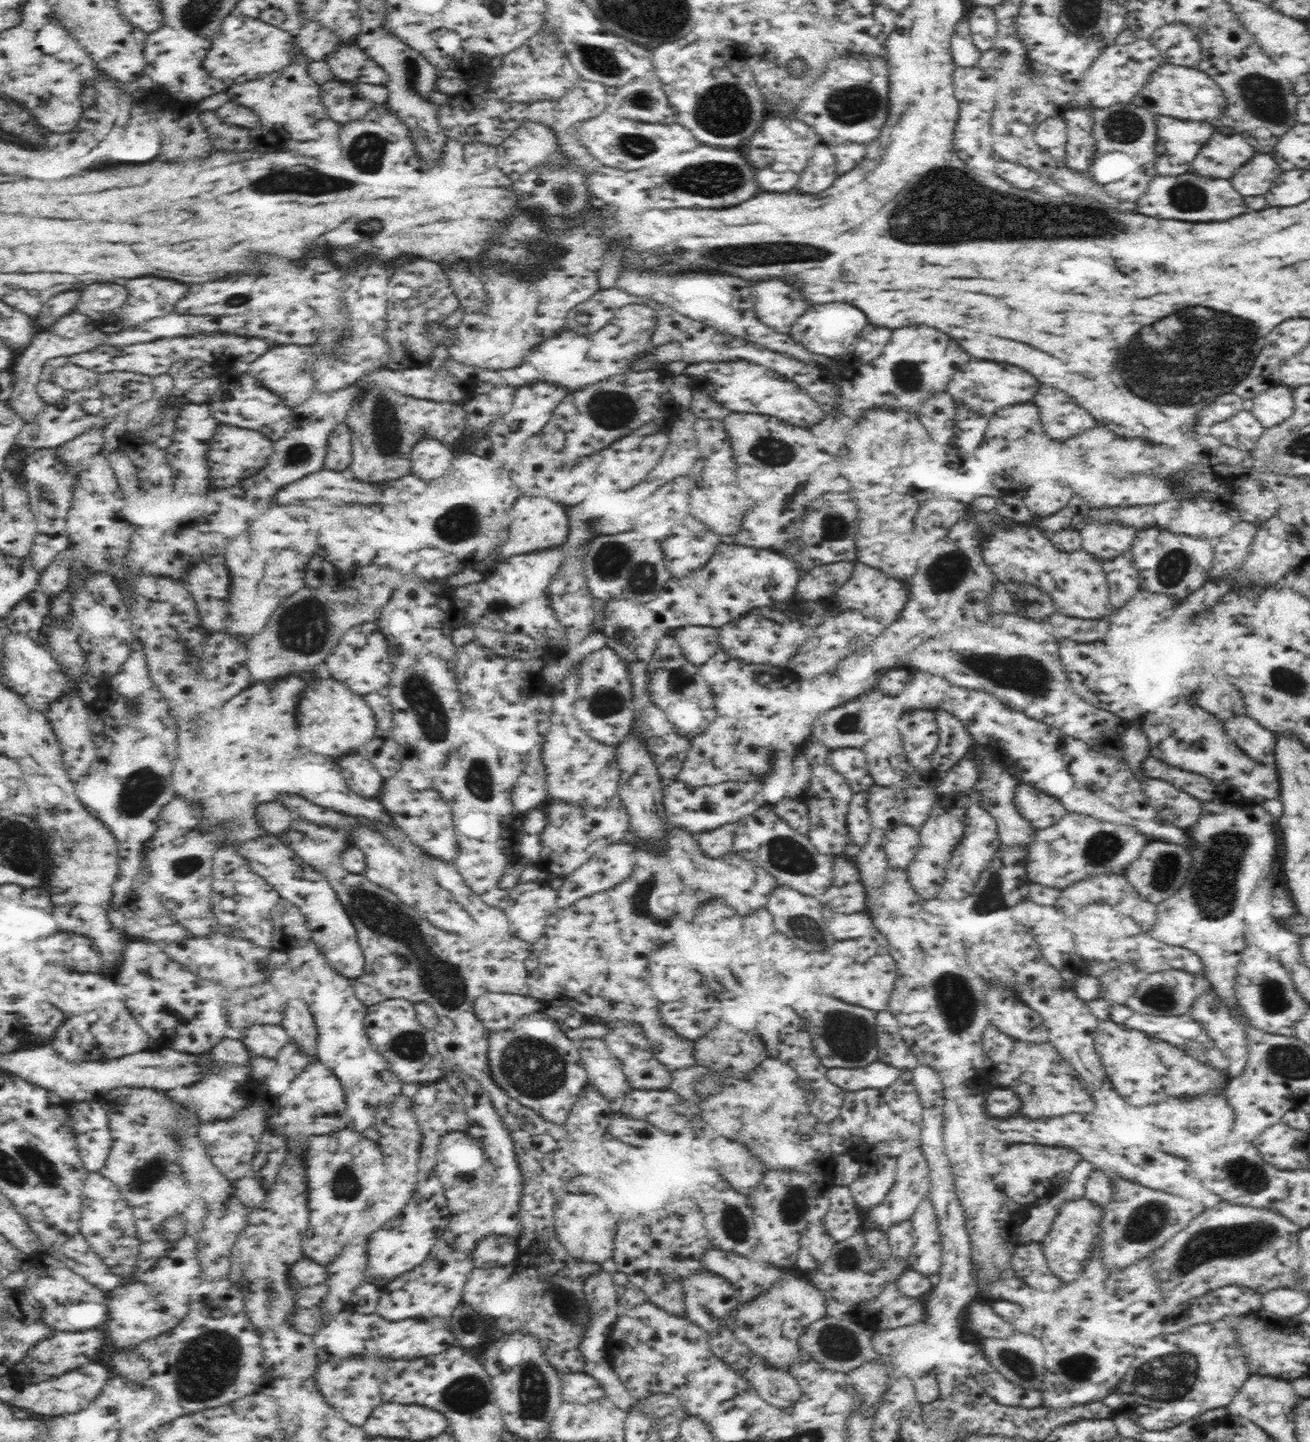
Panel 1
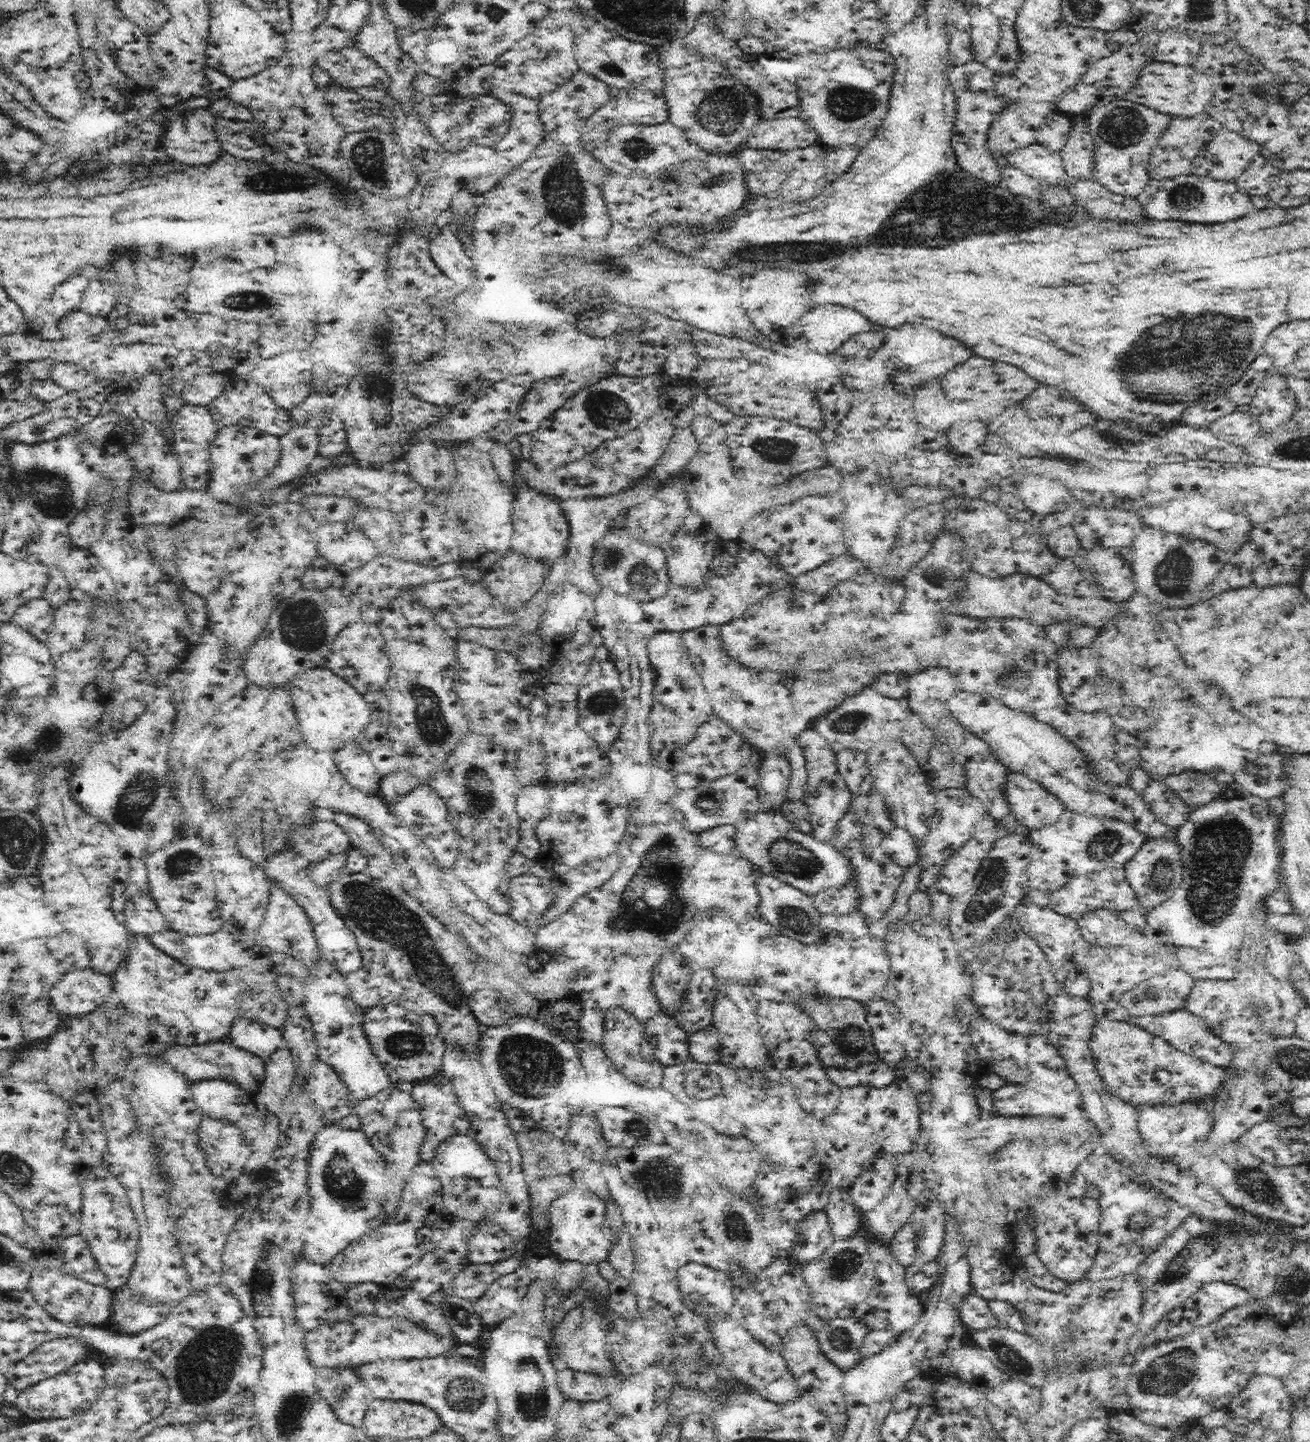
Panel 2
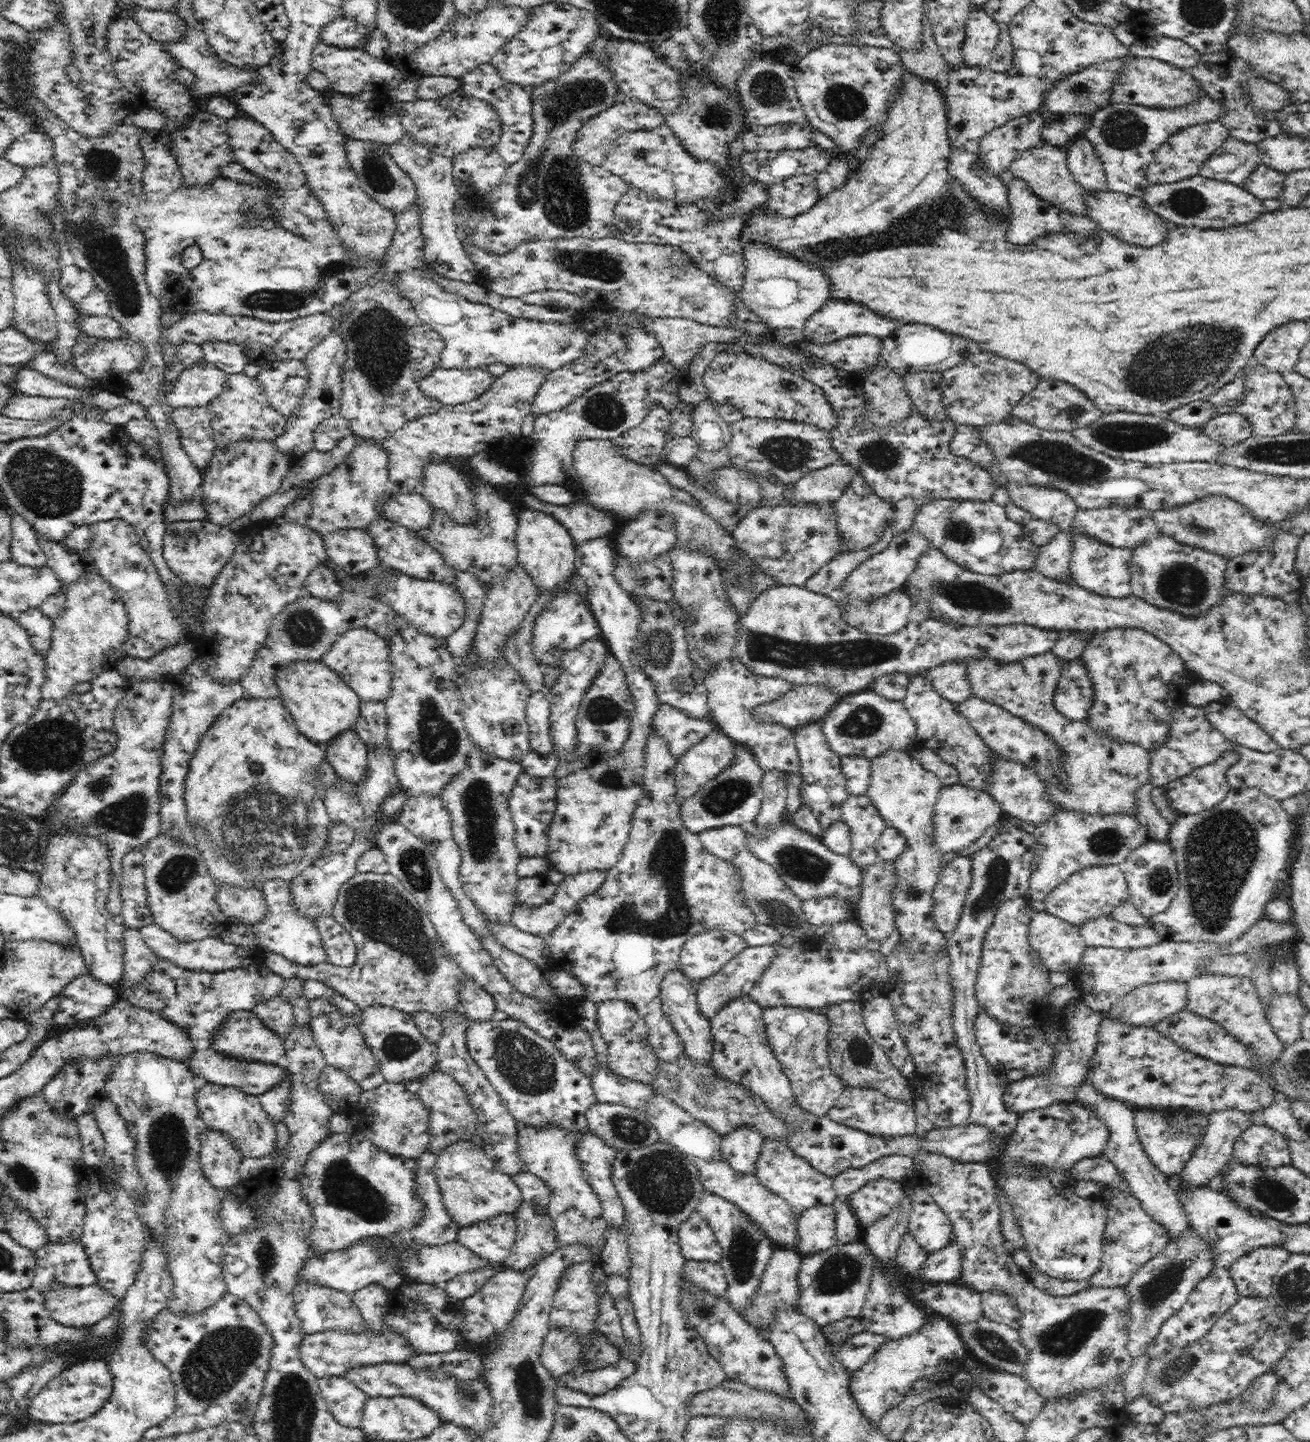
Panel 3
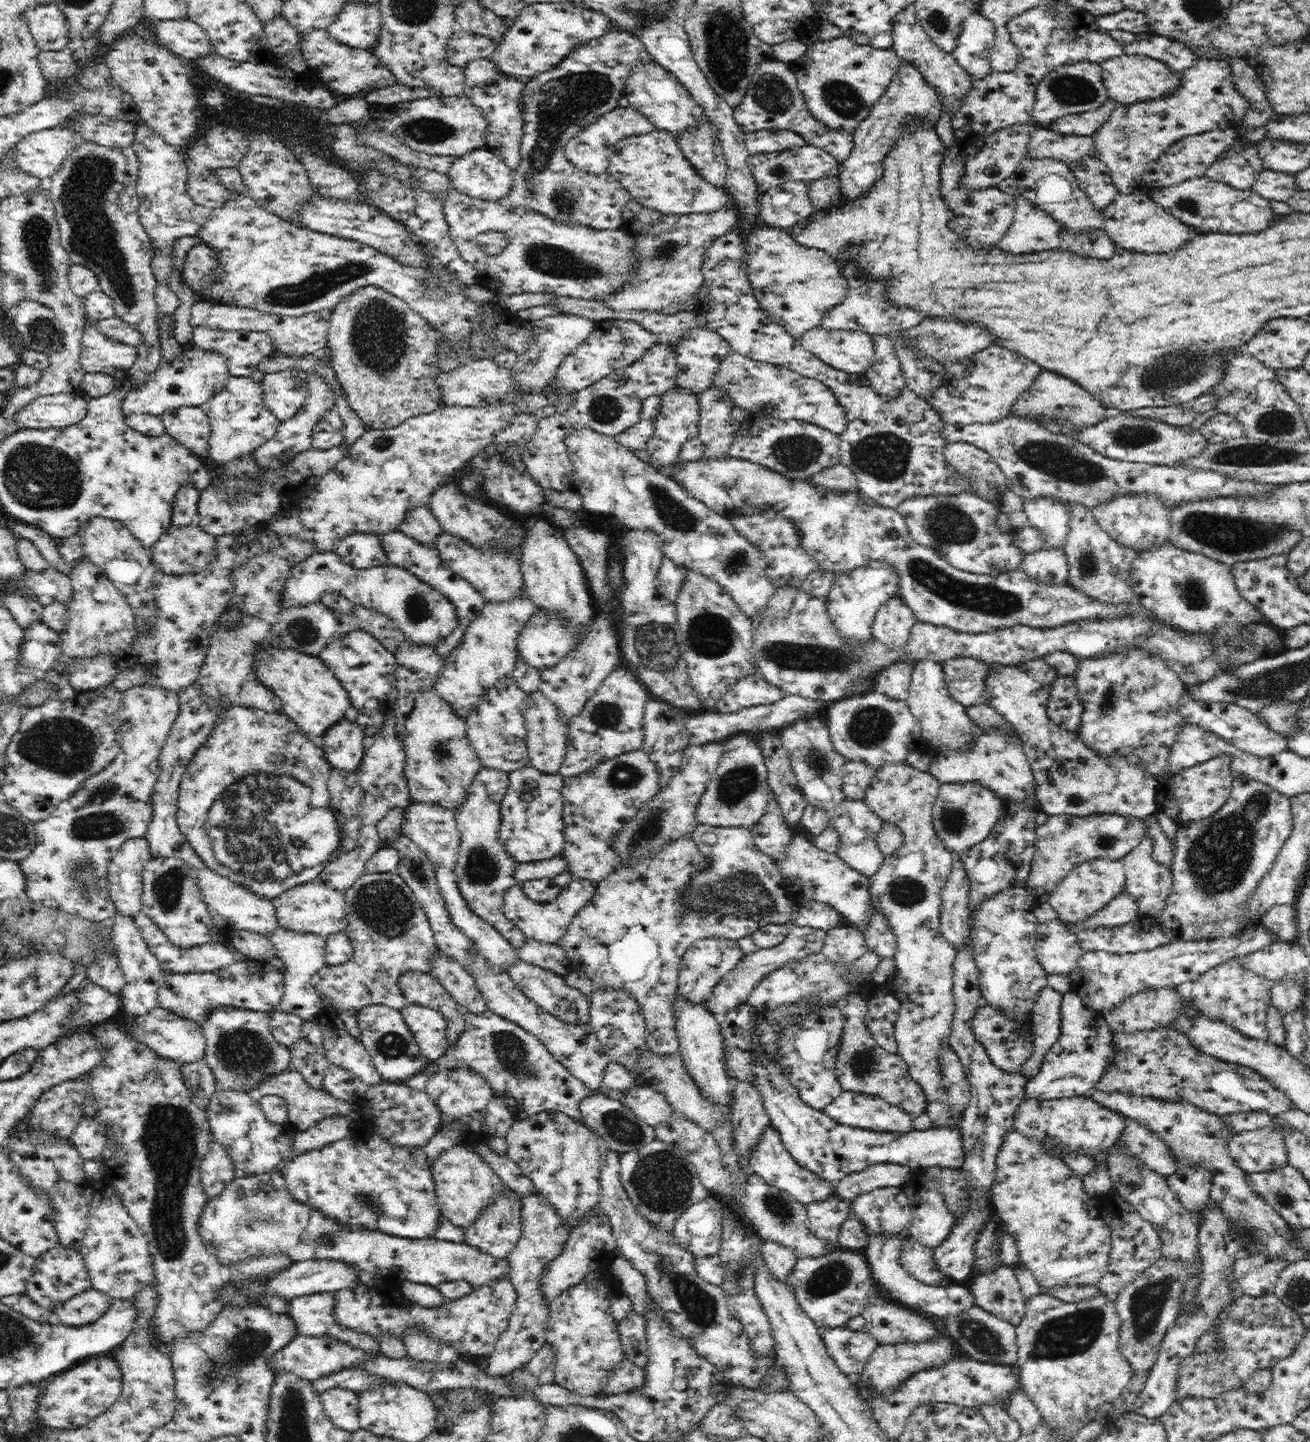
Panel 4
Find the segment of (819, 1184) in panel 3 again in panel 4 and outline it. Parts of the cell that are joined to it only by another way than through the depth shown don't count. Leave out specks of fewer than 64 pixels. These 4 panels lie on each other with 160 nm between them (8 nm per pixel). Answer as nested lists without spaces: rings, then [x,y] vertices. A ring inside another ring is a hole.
[[[772,1126],[767,1127],[762,1133],[749,1164],[750,1170],[758,1174],[767,1184],[788,1194],[802,1206],[828,1201],[837,1196],[834,1182],[817,1176],[815,1172],[800,1166],[800,1163],[783,1145],[780,1133]]]

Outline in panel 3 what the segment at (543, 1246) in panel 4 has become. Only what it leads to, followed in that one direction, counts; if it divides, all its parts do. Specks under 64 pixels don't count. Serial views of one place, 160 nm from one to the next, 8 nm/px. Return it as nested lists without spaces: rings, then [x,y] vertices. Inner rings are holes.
[[[528,1204],[514,1213],[517,1230],[512,1252],[505,1258],[505,1266],[512,1270],[524,1270],[531,1264],[548,1256],[557,1249],[557,1241],[553,1235],[553,1224],[547,1216],[537,1214]]]

